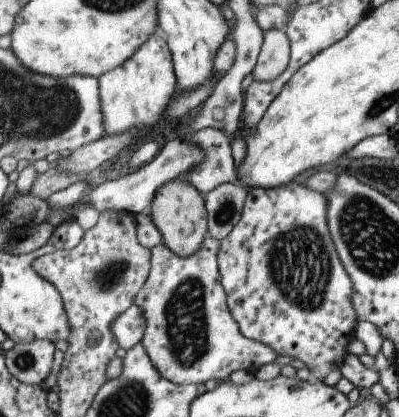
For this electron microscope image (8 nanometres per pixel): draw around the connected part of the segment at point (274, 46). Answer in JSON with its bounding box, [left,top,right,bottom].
[254,30,291,81]

